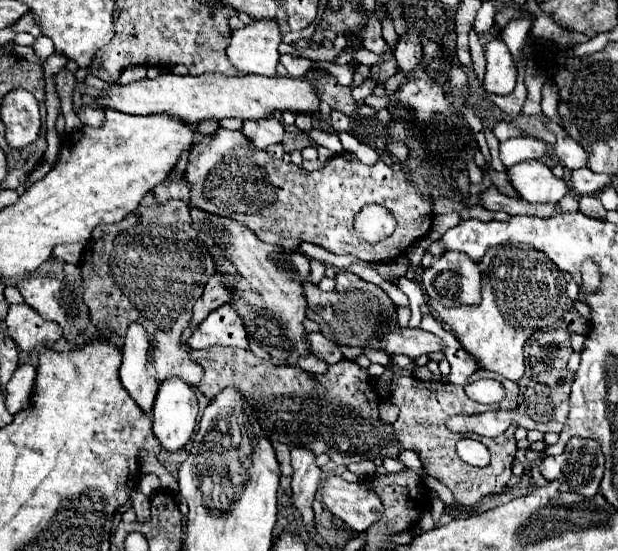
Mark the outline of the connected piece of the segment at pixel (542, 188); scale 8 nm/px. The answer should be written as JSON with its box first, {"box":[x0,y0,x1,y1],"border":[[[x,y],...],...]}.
{"box":[508,161,568,203],"border":[[[524,161],[508,169],[510,181],[522,199],[528,203],[558,203],[566,193],[568,185],[540,161]]]}

